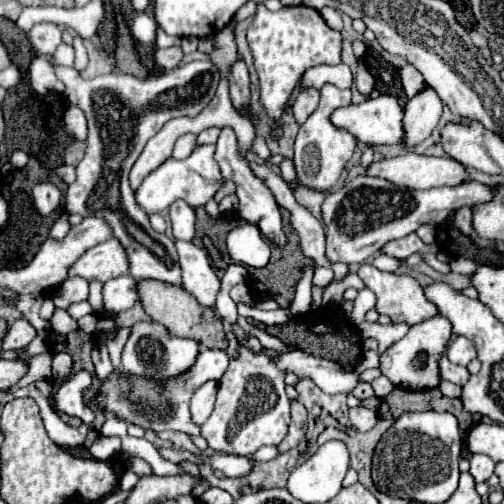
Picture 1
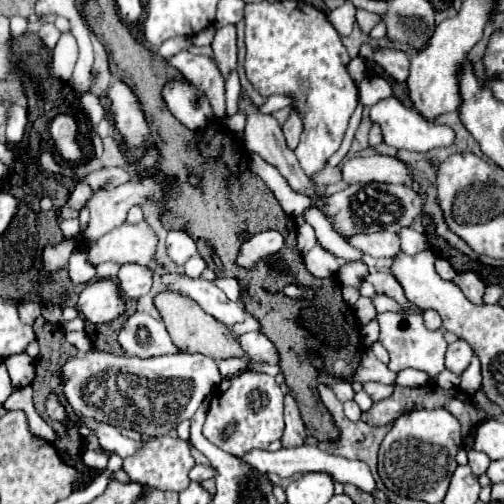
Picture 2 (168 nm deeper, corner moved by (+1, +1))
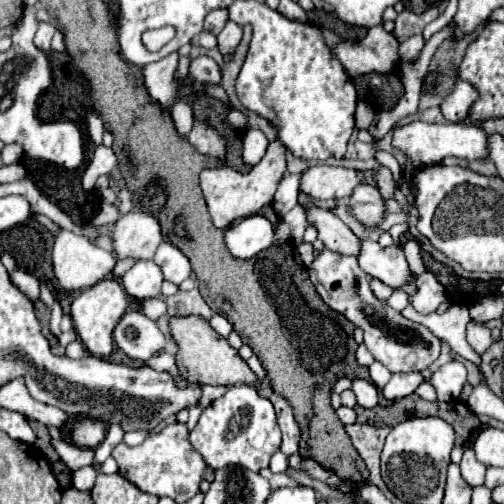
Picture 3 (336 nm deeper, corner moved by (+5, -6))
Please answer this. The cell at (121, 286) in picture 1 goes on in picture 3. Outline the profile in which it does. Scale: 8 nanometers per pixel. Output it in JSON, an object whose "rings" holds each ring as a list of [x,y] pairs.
{"rings":[[[138,260],[124,276],[122,276],[122,286],[124,290],[136,298],[136,300],[146,300],[160,296],[162,288],[162,270],[156,262],[152,260]]]}

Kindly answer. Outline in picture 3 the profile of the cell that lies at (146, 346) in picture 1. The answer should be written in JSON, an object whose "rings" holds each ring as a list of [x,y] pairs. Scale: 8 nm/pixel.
{"rings":[[[126,312],[116,324],[112,338],[126,356],[144,362],[152,354],[160,352],[166,342],[156,322],[146,318],[142,312]]]}

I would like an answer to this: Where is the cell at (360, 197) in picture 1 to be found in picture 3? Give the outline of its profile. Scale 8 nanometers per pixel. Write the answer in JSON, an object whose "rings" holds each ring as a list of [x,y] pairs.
{"rings":[[[358,184],[350,196],[350,212],[366,228],[376,228],[384,218],[384,200],[378,196],[378,190],[370,184]]]}

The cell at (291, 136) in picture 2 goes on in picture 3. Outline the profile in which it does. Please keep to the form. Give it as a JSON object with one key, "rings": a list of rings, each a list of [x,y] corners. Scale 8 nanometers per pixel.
{"rings":[[[278,140],[278,142],[272,142],[272,144],[268,146],[266,156],[264,156],[256,166],[252,166],[250,172],[246,172],[246,174],[240,174],[240,172],[236,172],[236,170],[230,168],[230,166],[210,168],[210,170],[202,170],[202,172],[200,172],[200,186],[202,186],[204,198],[206,198],[208,210],[210,210],[210,214],[212,214],[214,226],[218,226],[218,228],[228,228],[232,220],[252,216],[252,214],[256,214],[262,206],[266,206],[266,204],[272,202],[274,192],[276,192],[276,186],[278,186],[278,182],[282,180],[282,174],[284,174],[284,170],[286,170],[284,152],[286,152],[286,146]]]}

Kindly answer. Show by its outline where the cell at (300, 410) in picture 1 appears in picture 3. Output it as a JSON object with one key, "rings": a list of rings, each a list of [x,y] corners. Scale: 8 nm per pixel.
{"rings":[[[274,394],[272,398],[272,404],[276,408],[276,418],[278,418],[278,424],[280,424],[280,430],[282,430],[282,446],[280,450],[290,456],[290,454],[298,454],[298,442],[300,442],[300,428],[294,420],[294,414],[292,414],[292,408],[290,404],[286,402],[286,398]]]}

